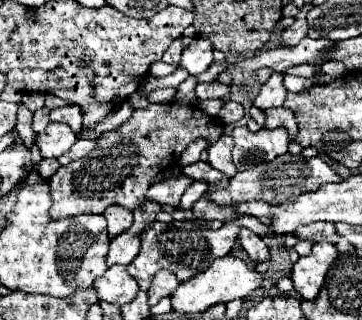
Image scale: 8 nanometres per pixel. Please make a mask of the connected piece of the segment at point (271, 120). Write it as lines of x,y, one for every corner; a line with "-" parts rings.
276,107
266,111
266,129
276,129
276,127
284,127
290,135
290,139
294,139
298,135
298,125
294,121
294,113
286,107

